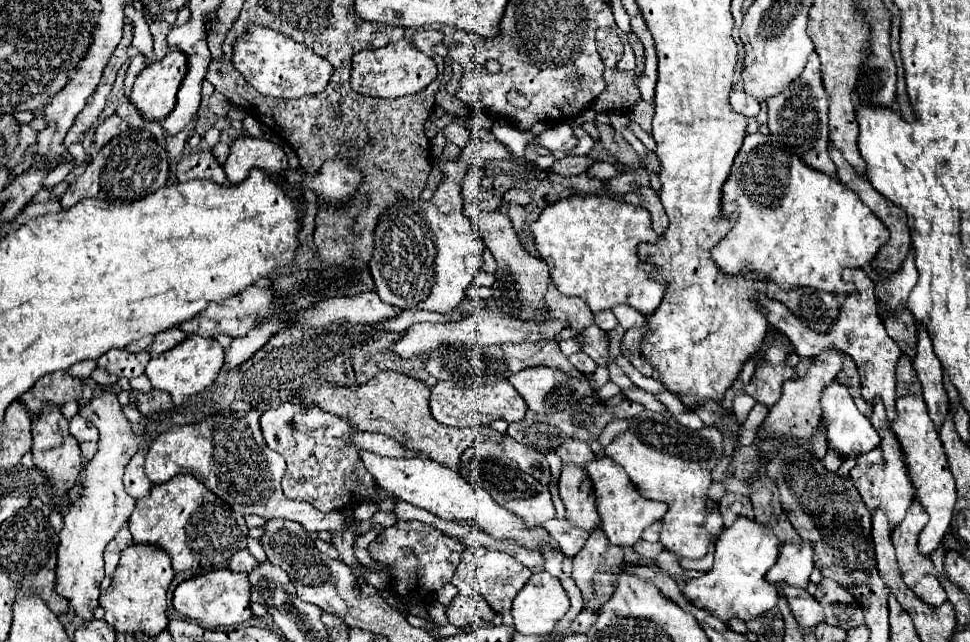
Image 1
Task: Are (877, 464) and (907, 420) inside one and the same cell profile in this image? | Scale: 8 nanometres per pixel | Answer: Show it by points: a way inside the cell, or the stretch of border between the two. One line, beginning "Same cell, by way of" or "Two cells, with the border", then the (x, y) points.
Two cells, with the border (891, 424), (893, 432), (898, 437), (902, 451), (904, 451), (905, 464), (908, 464), (909, 467), (909, 476), (912, 478), (914, 488), (914, 499)

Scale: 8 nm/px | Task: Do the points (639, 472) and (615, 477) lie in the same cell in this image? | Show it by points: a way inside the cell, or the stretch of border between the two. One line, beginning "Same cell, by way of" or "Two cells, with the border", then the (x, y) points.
Two cells, with the border (606, 456), (611, 457), (617, 464), (624, 467), (625, 472), (630, 476), (631, 482), (636, 485), (638, 491), (646, 499), (665, 503)

